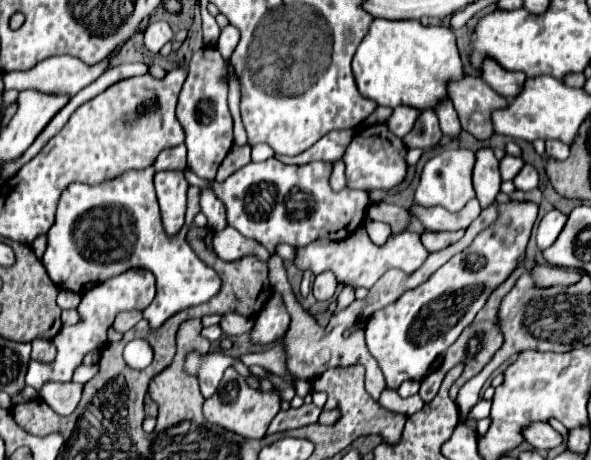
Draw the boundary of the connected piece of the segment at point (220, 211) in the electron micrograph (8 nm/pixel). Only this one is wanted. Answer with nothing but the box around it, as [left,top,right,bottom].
[200,189,226,231]

